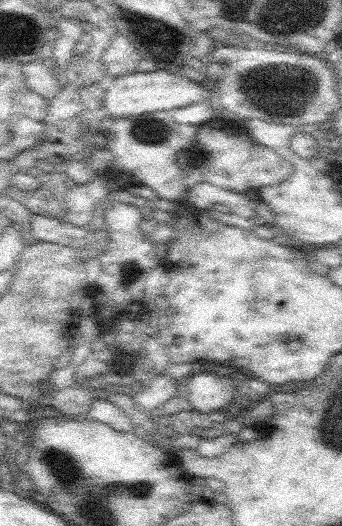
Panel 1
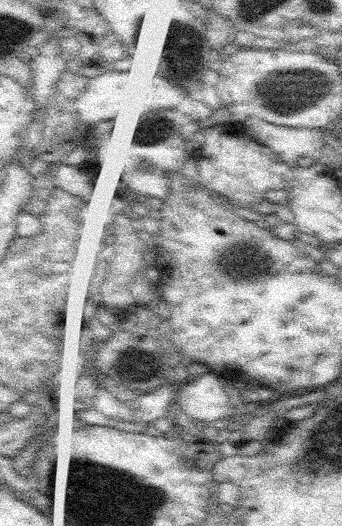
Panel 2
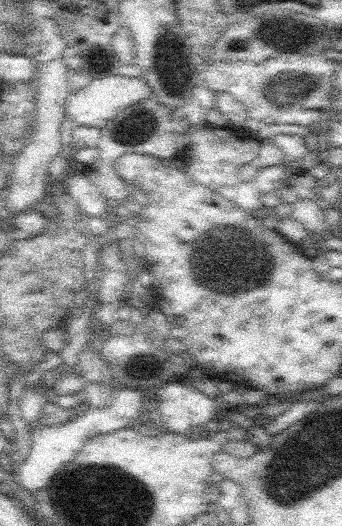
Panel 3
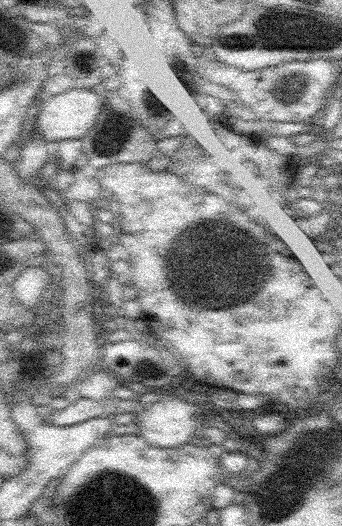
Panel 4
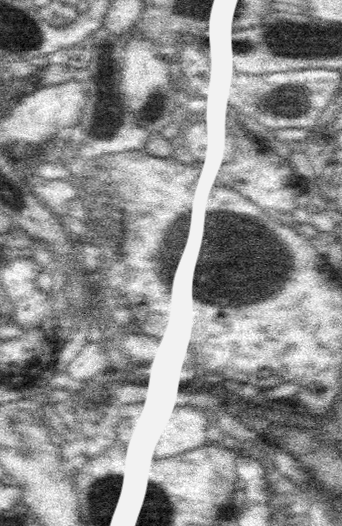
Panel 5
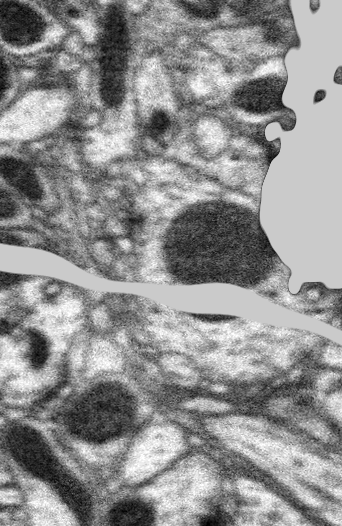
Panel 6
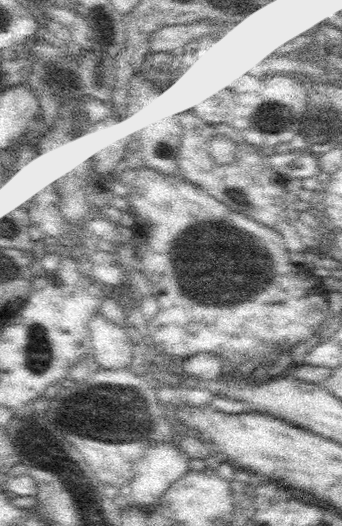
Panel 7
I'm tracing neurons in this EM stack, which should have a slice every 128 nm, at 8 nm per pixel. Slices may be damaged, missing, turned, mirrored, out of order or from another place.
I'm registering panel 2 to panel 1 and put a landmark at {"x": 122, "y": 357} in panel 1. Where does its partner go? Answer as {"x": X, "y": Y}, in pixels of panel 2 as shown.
{"x": 128, "y": 358}

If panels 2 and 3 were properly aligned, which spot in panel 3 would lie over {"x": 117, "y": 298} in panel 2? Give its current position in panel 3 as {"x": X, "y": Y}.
{"x": 113, "y": 297}

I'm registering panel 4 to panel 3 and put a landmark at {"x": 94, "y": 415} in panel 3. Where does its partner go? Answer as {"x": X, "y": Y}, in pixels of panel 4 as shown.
{"x": 89, "y": 419}

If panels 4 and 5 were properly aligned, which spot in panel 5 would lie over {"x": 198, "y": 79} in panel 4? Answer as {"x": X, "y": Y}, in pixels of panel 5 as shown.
{"x": 182, "y": 82}

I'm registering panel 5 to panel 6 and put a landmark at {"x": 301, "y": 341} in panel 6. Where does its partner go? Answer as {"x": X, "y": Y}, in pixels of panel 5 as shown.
{"x": 315, "y": 337}

